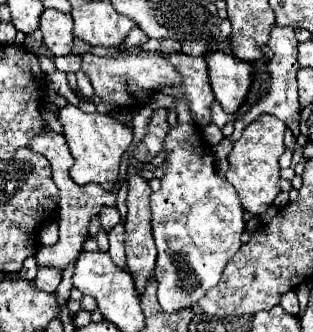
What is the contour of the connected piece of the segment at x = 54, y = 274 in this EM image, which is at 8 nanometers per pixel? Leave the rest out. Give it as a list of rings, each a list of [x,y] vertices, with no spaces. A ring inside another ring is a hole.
[[[40,266],[38,274],[34,278],[36,286],[44,292],[54,292],[58,288],[60,280],[62,280],[62,272],[58,268],[46,268],[46,266]]]

